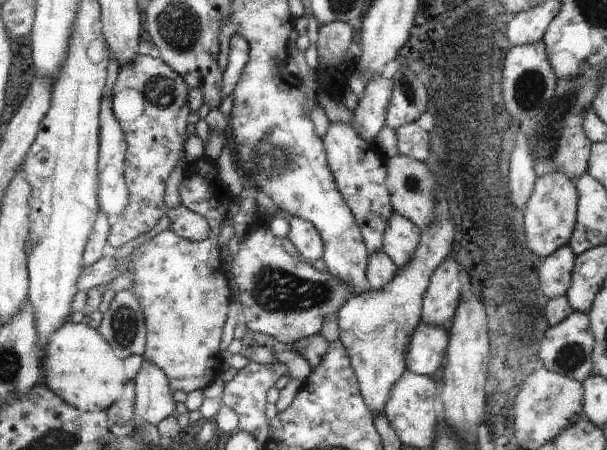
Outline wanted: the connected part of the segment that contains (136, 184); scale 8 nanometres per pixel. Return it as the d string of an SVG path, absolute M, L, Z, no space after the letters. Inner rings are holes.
M138 54L129 64L122 66L117 73L114 83L115 90L112 93L112 109L116 119L120 122L123 134L127 141L127 150L124 160L124 179L128 188L128 207L116 219L111 220L107 243L109 250L114 251L118 247L128 243L131 239L136 239L140 234L151 230L166 215L171 221L171 230L181 238L199 242L211 235L211 229L206 219L201 215L190 211L184 206L170 209L164 205L165 183L174 171L178 160L185 157L184 143L188 137L186 118L191 112L187 100L189 85L186 80L178 75L160 57Z

